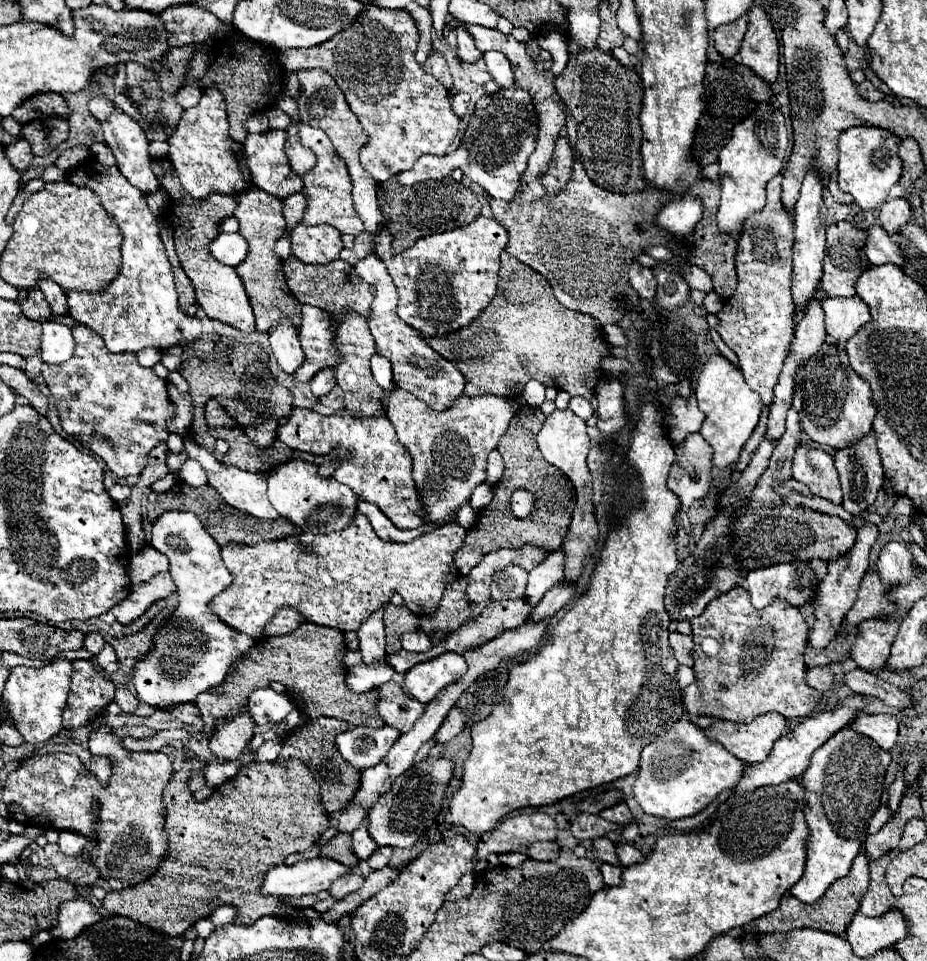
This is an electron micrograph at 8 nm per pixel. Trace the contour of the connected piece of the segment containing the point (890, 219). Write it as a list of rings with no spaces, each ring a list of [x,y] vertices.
[[[903,198],[889,200],[879,210],[879,224],[889,232],[889,236],[899,232],[899,226],[903,226],[909,220],[911,206]]]

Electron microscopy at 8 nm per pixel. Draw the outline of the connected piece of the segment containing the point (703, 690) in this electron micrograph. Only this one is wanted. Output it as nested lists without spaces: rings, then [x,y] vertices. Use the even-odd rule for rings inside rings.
[[[733,588],[717,596],[701,616],[691,620],[693,626],[693,660],[695,660],[695,682],[683,690],[683,704],[691,716],[713,716],[733,722],[751,722],[753,718],[777,712],[785,718],[807,718],[813,714],[821,692],[813,690],[805,682],[807,666],[803,662],[805,642],[809,638],[809,628],[799,612],[799,608],[789,606],[785,600],[775,600],[763,610],[755,610],[745,588]]]

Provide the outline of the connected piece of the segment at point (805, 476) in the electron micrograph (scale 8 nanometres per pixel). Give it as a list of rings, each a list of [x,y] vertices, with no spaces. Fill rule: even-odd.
[[[799,446],[793,458],[793,478],[807,484],[807,488],[821,498],[841,500],[839,474],[833,464],[833,456],[823,450]]]

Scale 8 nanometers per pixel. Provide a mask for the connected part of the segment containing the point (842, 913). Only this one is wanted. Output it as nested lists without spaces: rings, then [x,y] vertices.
[[[861,850],[857,854],[857,860],[853,862],[853,868],[849,870],[849,876],[837,880],[837,884],[833,884],[833,888],[829,888],[829,892],[825,892],[825,896],[821,896],[821,900],[817,900],[817,904],[801,904],[801,900],[797,900],[795,896],[791,896],[789,892],[783,894],[781,904],[777,910],[769,912],[767,916],[761,916],[753,922],[753,930],[757,932],[757,936],[761,934],[775,934],[775,932],[793,932],[799,928],[817,928],[829,934],[845,934],[845,928],[849,926],[849,920],[855,916],[855,912],[859,910],[859,900],[863,896],[863,892],[869,888],[869,856],[865,850]]]

